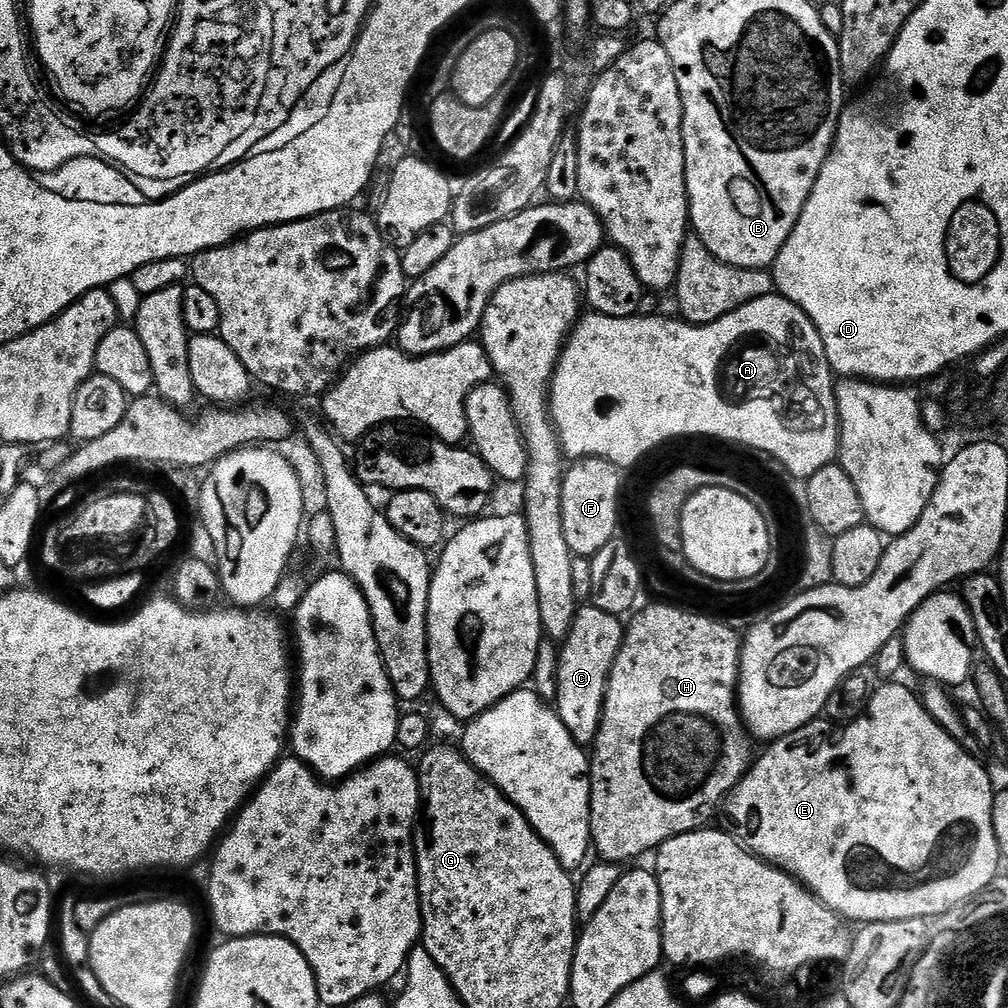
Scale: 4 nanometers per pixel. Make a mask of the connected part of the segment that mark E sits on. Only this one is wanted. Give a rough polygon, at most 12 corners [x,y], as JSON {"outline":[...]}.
{"outline":[[881,683],[771,741],[722,805],[860,926],[1001,871],[994,780]]}

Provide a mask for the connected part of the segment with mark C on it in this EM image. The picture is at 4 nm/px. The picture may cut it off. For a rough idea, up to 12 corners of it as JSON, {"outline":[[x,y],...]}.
{"outline":[[589,602],[559,649],[554,707],[591,745],[626,624]]}

